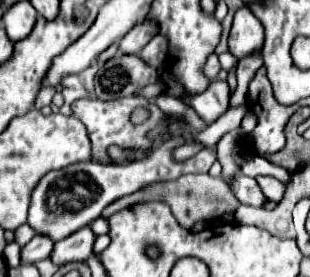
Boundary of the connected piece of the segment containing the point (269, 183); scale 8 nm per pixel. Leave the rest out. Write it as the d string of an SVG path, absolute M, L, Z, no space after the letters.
M258 176L255 178L261 191L265 193L267 199L271 201L279 201L283 197L283 191L285 191L285 185L272 176Z

